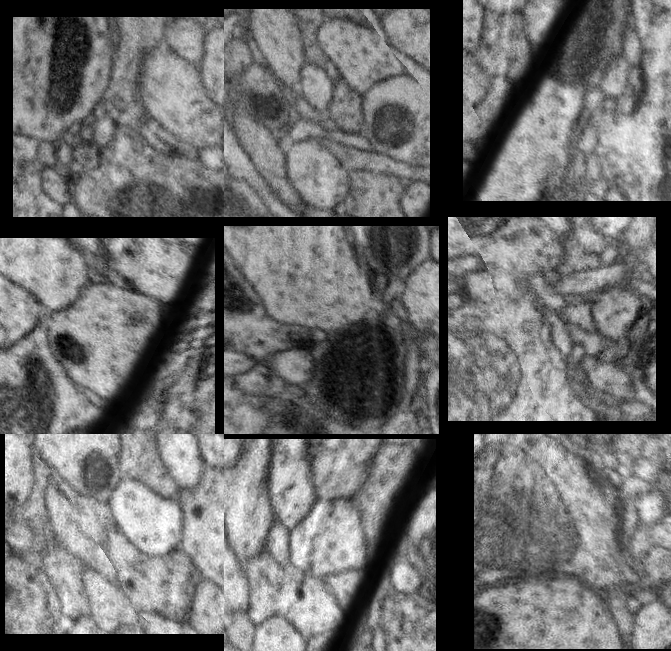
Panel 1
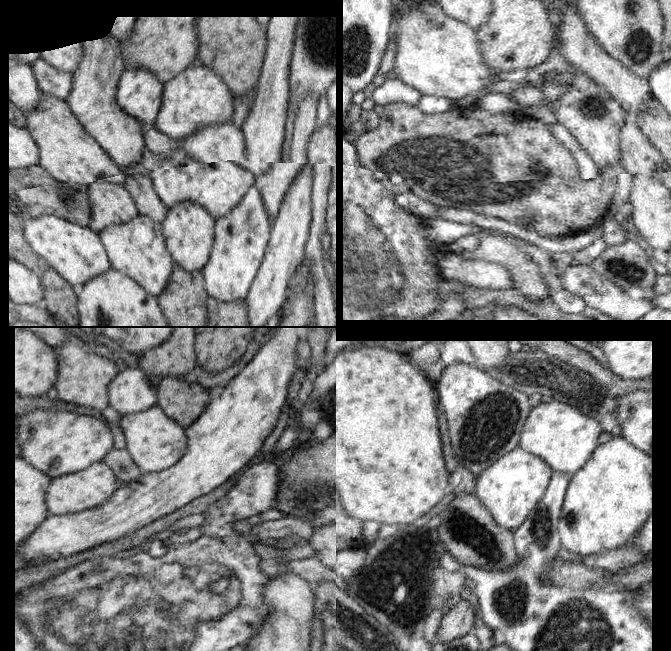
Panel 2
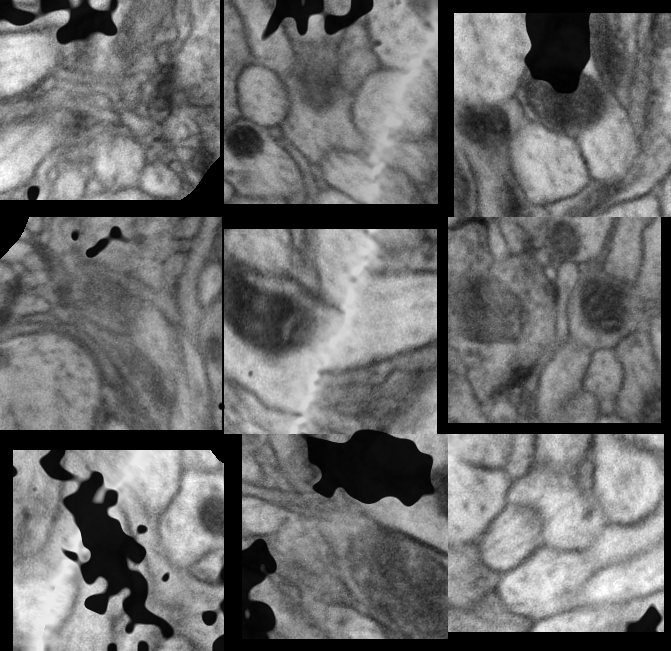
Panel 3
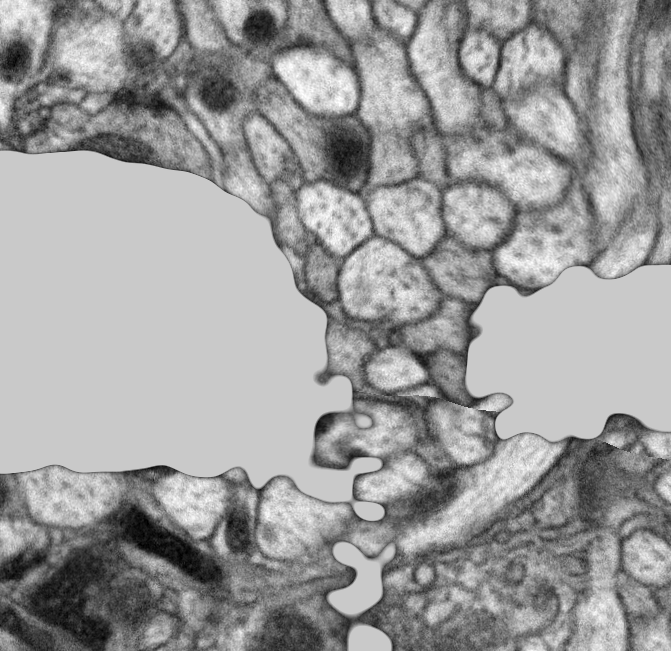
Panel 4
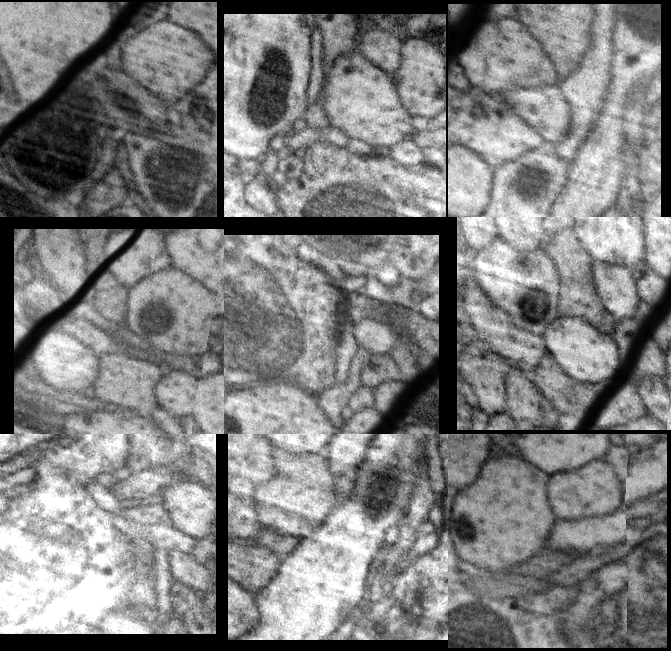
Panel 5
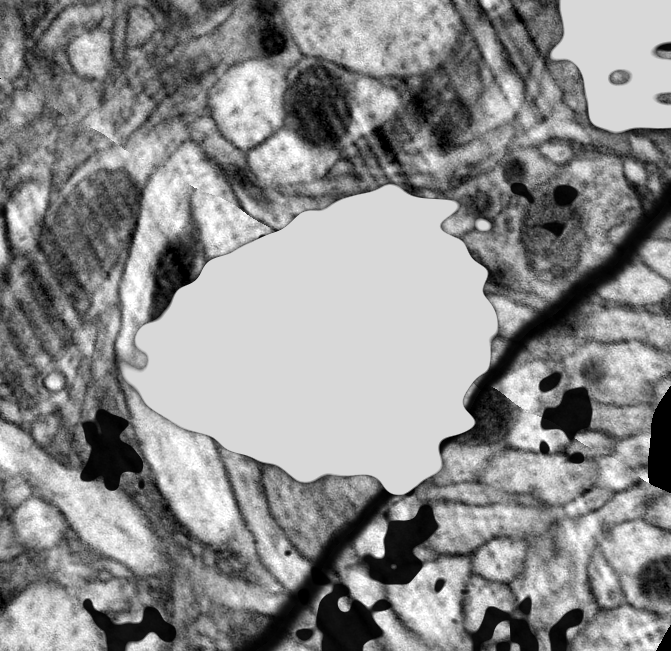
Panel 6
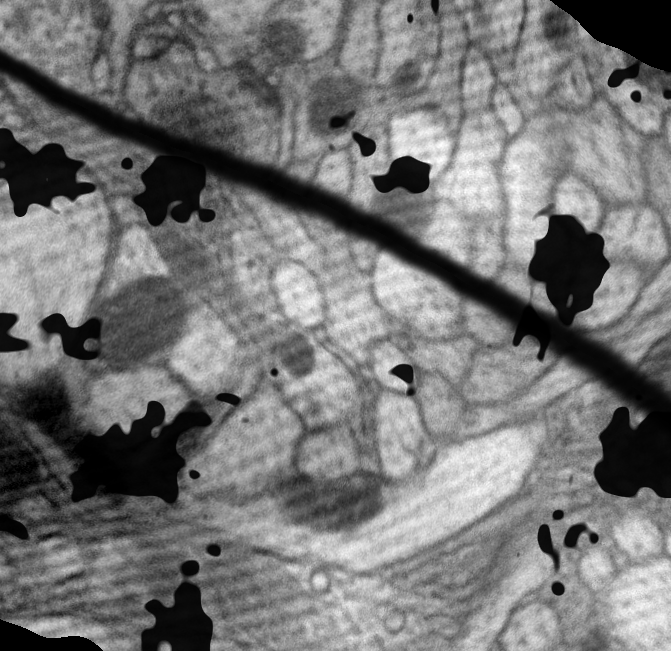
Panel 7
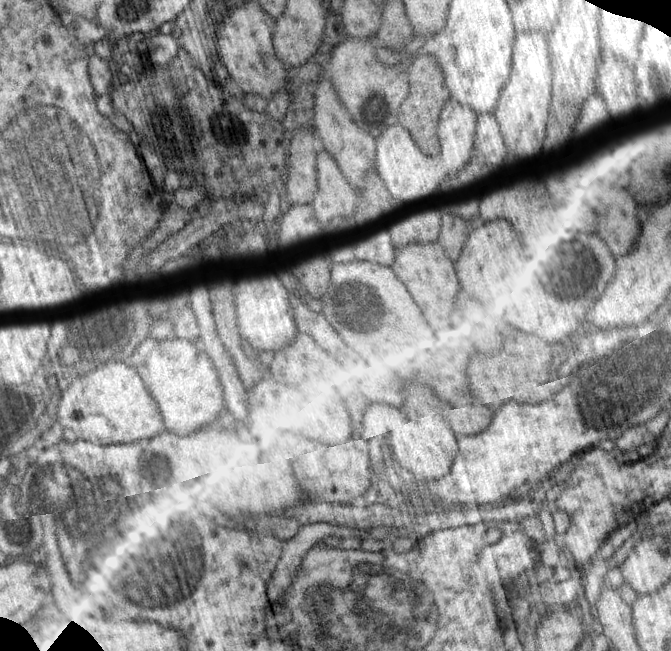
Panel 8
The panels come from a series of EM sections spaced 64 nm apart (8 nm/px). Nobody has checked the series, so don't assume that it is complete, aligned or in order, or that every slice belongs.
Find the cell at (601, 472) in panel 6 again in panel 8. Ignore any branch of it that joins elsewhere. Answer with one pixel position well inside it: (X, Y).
(409, 175)

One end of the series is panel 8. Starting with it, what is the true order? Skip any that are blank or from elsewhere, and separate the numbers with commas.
8, 1, 5, 2, 4, 7, 3, 6

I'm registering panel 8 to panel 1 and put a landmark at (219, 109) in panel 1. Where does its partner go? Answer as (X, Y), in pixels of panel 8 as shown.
(277, 61)

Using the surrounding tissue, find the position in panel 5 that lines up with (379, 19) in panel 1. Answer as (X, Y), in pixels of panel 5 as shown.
(166, 244)

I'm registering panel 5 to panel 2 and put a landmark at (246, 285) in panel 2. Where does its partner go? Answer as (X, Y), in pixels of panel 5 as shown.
(321, 442)

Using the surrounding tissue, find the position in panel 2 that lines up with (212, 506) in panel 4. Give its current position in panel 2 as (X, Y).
(525, 494)

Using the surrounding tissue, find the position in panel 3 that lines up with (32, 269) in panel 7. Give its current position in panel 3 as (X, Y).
(15, 415)

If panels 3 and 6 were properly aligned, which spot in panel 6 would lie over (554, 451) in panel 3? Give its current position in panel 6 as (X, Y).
(444, 522)

